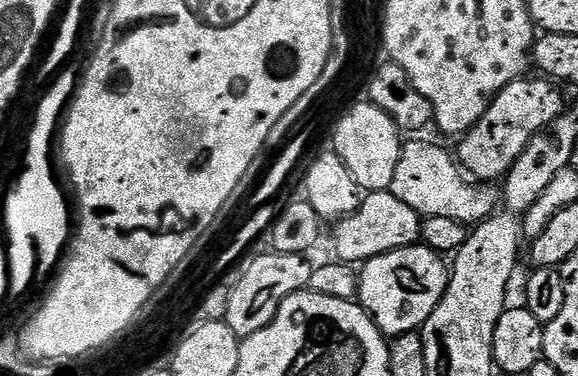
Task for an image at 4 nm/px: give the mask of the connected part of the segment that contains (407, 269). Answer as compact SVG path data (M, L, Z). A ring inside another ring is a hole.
M424 246L400 248L364 261L359 272L359 303L386 337L418 331L431 318L449 285L450 269L440 255Z

